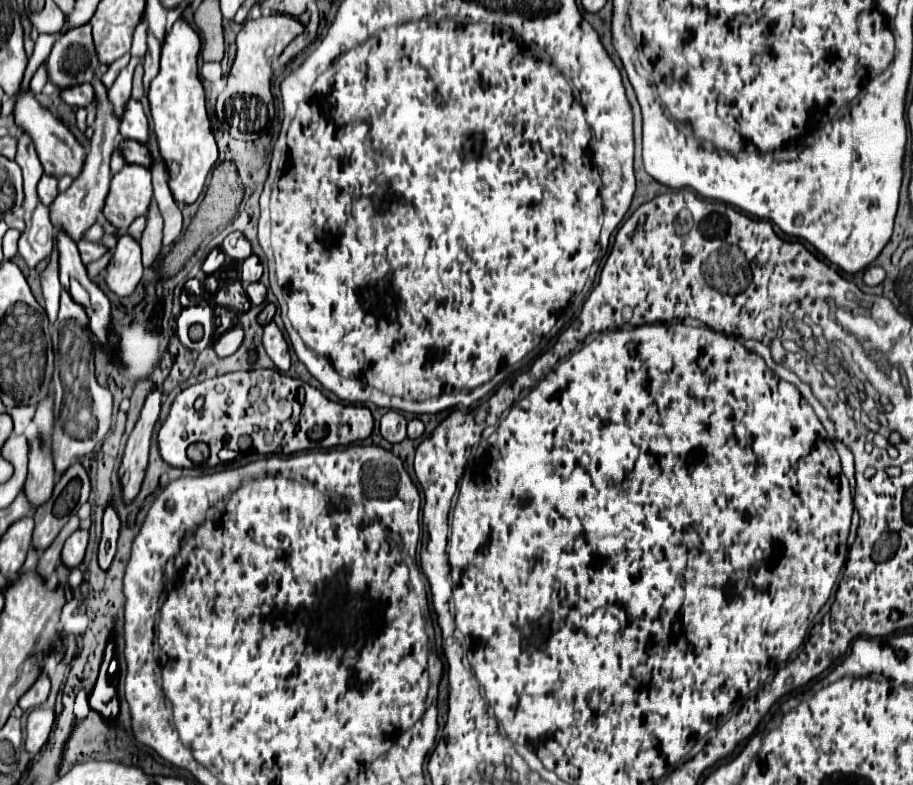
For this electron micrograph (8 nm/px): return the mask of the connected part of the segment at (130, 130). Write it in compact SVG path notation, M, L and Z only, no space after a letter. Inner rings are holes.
M130 100L126 106L126 112L122 116L122 126L120 126L120 134L126 140L138 140L140 144L146 144L146 140L150 140L150 126L148 126L148 118L144 114L144 108L138 100Z

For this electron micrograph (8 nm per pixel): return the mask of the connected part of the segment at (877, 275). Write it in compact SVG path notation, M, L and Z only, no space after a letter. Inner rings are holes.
M870 266L870 268L864 272L864 282L866 282L868 286L878 286L878 284L884 282L884 278L886 278L886 272L884 272L884 268L880 268L880 266Z

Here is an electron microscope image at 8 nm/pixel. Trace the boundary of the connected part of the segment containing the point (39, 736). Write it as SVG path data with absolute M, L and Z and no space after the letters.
M34 708L26 724L26 750L36 756L46 744L52 726L56 722L56 712L52 708Z

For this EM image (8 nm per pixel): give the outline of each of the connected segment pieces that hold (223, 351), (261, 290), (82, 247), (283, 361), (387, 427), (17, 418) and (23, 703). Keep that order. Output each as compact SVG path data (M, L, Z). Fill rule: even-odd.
M234 326L234 328L230 328L228 332L224 332L224 334L214 342L214 350L216 350L218 356L230 356L230 354L234 354L234 352L240 348L242 340L244 340L242 328L240 328L240 326Z
M252 282L246 286L246 294L248 294L249 301L258 306L266 300L266 288L262 282Z
M78 242L78 250L80 250L80 256L82 256L84 265L98 260L106 252L110 252L110 248L104 246L102 242Z
M270 322L264 326L264 338L262 338L264 350L266 354L272 358L272 362L276 364L278 370L288 370L290 368L290 352L288 352L288 344L280 332L280 328Z
M386 412L380 420L380 430L382 430L382 436L396 444L396 442L402 442L406 438L406 418L398 412Z
M16 406L10 410L10 416L14 420L14 434L24 434L26 428L32 424L34 420L34 406Z
M42 674L38 678L38 682L20 698L20 708L28 710L28 708L34 708L34 706L40 706L42 702L46 702L48 692L50 692L50 680L48 680L46 674Z

